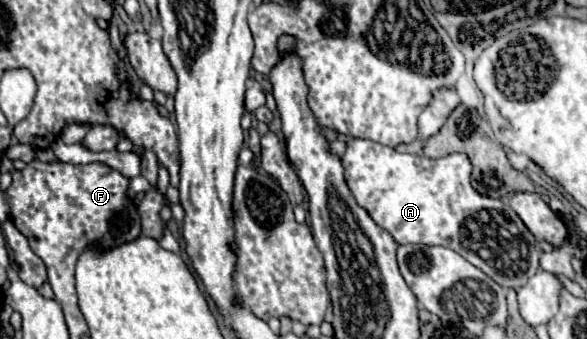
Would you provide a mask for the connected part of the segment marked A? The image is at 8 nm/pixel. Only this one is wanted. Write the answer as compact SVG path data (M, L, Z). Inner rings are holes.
M350 139L348 149L342 155L342 165L346 169L346 183L358 205L364 207L376 225L386 229L396 243L450 247L474 267L482 269L496 283L512 289L522 287L538 271L540 255L536 251L534 235L528 231L528 227L524 227L522 219L516 215L516 211L512 211L510 205L504 207L500 199L488 199L488 195L480 195L470 185L472 163L468 155L452 153L440 159L428 159L424 155L398 153L394 147L386 147L370 139Z

